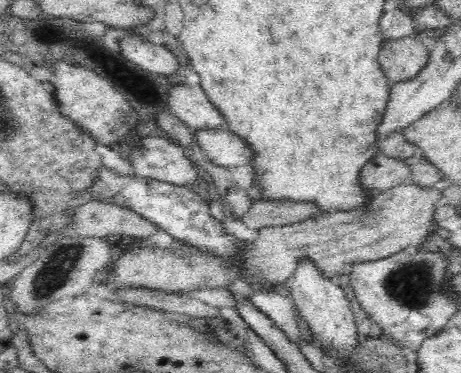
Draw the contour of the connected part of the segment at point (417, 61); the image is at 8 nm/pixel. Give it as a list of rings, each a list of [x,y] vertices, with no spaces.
[[[414,36],[385,40],[381,44],[378,60],[390,87],[400,81],[412,79],[428,63],[428,50]]]

